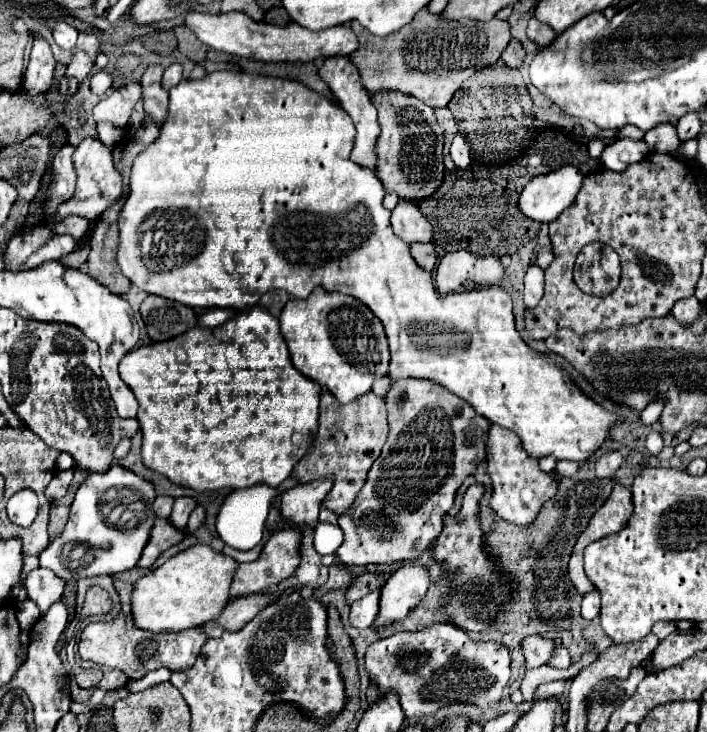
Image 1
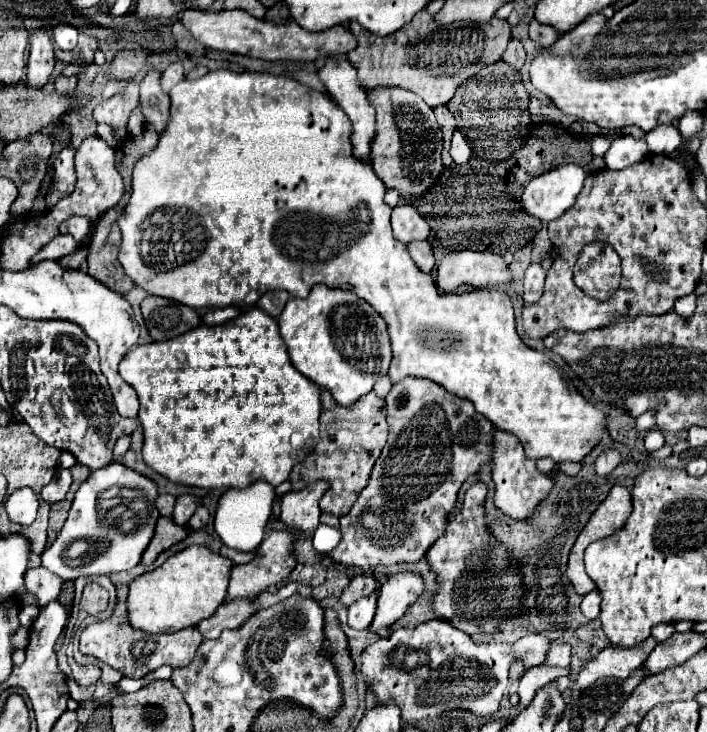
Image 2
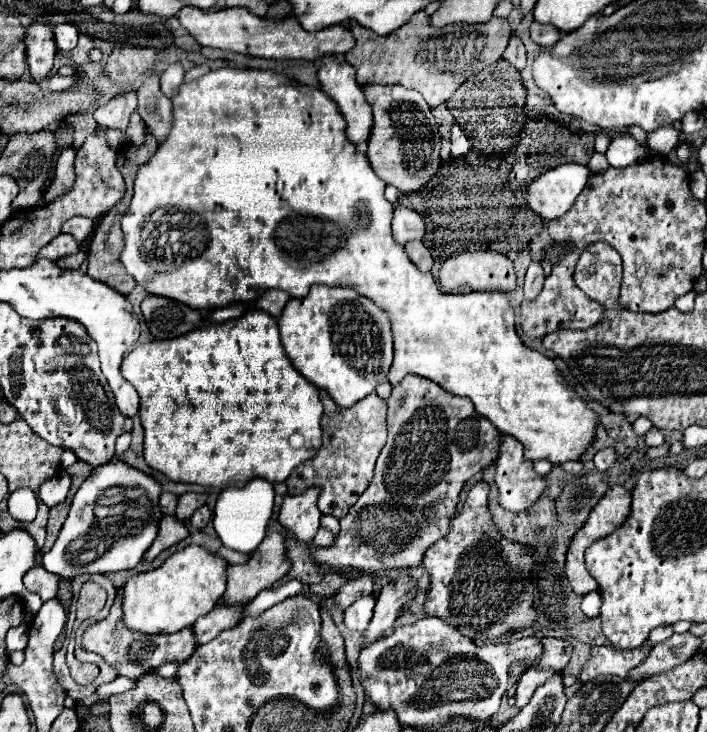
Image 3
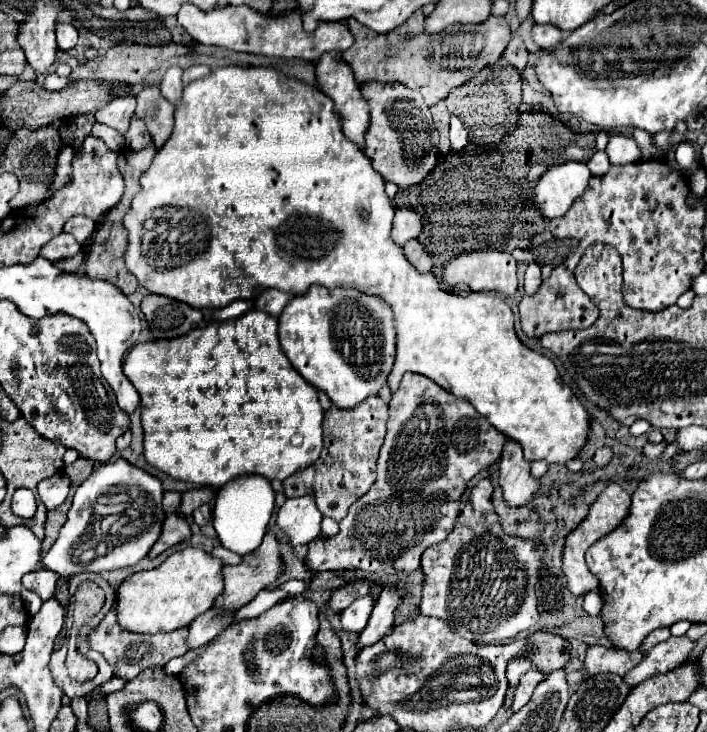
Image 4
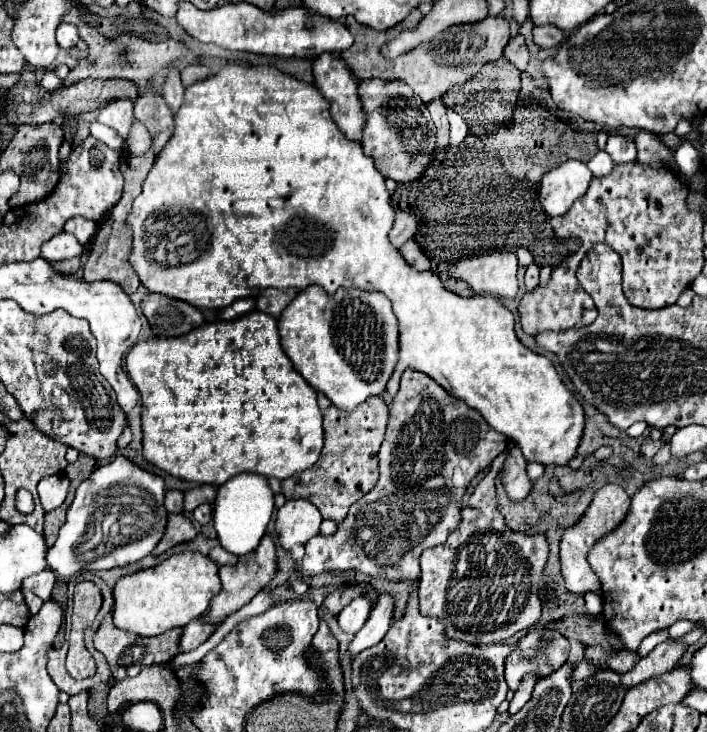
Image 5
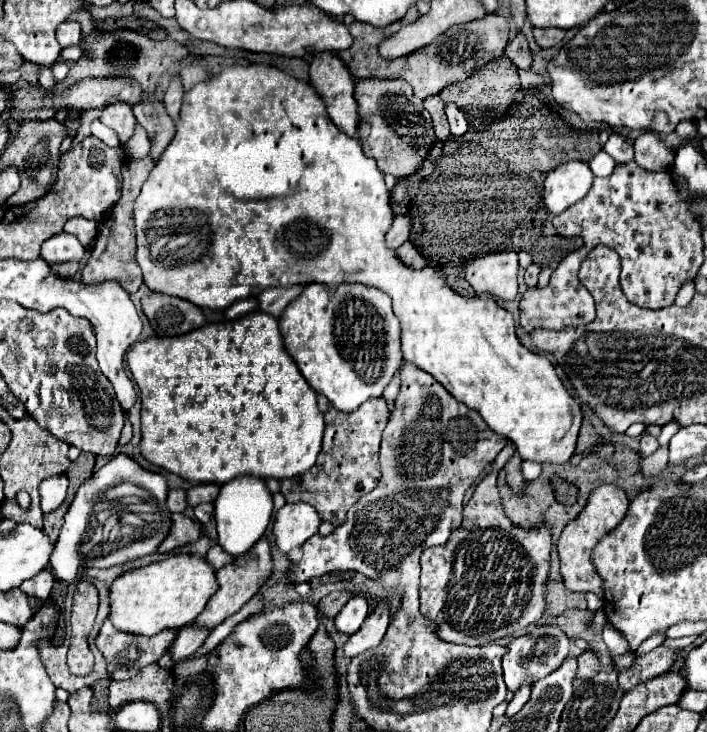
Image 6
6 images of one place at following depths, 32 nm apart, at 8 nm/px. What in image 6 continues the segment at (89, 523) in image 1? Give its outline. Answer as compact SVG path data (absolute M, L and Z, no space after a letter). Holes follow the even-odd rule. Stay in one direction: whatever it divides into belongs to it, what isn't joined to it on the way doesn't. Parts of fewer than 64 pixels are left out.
M116 454L114 458L110 458L108 464L96 470L78 488L74 502L66 512L66 522L60 530L60 536L48 560L56 578L64 582L72 582L76 578L78 568L110 568L156 552L158 544L168 536L168 530L170 530L170 512L166 508L166 494L168 494L168 484L162 474L154 474L140 468L126 454Z

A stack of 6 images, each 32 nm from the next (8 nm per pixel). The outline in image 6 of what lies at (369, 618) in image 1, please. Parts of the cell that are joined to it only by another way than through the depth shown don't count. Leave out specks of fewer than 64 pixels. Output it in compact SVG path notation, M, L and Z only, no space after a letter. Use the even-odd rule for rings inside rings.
M354 596L352 600L348 600L348 604L340 610L340 614L336 616L336 626L340 632L346 634L354 634L360 630L362 622L366 620L370 612L370 602L366 596Z

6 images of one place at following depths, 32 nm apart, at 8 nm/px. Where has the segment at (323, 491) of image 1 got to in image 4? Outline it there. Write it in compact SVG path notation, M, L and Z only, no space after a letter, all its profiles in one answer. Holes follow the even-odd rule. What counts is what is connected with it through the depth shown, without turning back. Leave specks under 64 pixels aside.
M310 492L300 498L286 498L284 506L278 510L276 524L286 532L292 546L300 546L312 542L320 534L320 520L322 514Z

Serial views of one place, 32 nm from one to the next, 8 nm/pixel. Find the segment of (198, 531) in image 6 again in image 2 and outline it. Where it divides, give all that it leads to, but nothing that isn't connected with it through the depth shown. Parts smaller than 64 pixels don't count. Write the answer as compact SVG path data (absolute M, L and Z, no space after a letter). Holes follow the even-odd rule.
M160 518L160 520L156 522L154 536L152 536L148 548L146 548L146 552L142 554L140 564L150 566L150 564L158 558L160 552L164 552L164 550L168 550L170 546L178 544L180 540L184 540L186 534L188 534L186 528L178 528L170 518Z

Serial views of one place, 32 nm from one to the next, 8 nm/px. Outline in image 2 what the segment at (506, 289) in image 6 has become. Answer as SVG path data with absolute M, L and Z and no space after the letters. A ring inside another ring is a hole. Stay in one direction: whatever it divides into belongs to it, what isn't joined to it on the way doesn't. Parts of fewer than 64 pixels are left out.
M450 252L438 264L440 292L456 292L458 286L470 284L472 288L504 288L512 284L512 272L498 254L490 252Z

